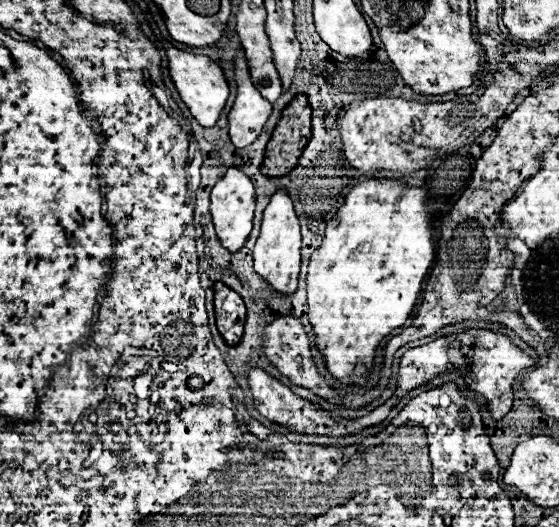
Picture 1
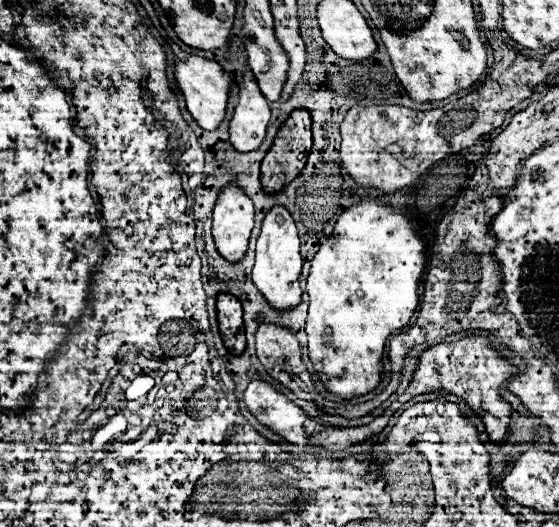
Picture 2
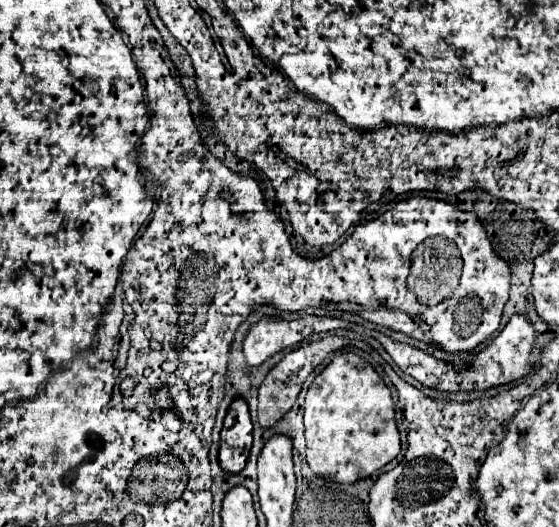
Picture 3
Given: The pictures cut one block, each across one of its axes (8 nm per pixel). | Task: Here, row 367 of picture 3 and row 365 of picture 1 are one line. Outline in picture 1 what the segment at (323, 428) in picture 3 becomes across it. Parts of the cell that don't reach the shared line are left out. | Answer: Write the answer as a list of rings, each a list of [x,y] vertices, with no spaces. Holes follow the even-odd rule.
[[[388,178],[364,180],[356,184],[344,198],[344,204],[326,226],[322,246],[316,248],[310,258],[308,318],[316,334],[316,346],[326,360],[326,368],[342,384],[366,384],[376,346],[412,314],[422,290],[422,282],[434,262],[432,224],[426,202],[428,194],[422,186],[408,188],[400,180]]]

